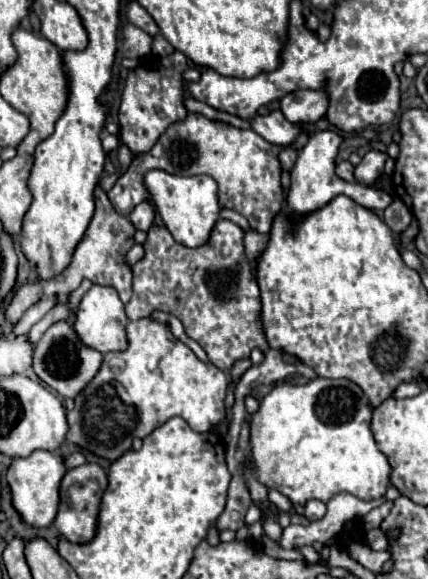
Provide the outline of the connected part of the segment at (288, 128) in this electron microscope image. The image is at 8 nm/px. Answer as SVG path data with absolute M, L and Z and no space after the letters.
M275 110L275 112L267 114L267 116L259 116L259 114L257 114L257 116L251 120L251 126L253 126L253 130L255 130L259 136L263 136L267 142L277 144L277 146L281 146L281 148L291 146L291 144L297 140L297 136L301 134L301 128L299 128L297 124L287 122L279 110Z

